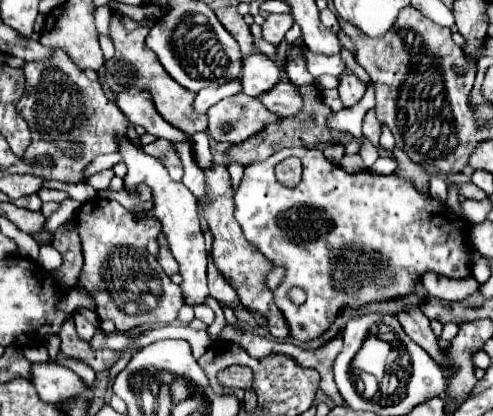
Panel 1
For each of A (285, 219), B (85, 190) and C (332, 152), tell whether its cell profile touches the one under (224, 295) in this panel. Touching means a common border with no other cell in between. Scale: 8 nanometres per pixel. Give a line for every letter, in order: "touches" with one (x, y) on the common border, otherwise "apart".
A: apart
B: apart
C: apart

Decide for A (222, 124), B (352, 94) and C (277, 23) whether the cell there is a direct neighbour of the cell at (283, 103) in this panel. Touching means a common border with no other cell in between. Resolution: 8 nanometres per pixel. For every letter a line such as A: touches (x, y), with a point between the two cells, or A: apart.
A: touches (268, 108)
B: apart
C: apart

